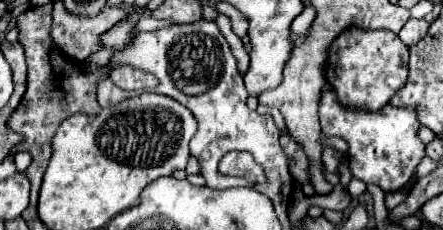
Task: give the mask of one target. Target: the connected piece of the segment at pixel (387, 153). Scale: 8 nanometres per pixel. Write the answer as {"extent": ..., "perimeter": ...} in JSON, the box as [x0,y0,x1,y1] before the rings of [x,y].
{"extent":[319,84,425,192],"perimeter":[[[325,84],[321,90],[319,118],[325,136],[339,136],[349,144],[349,170],[355,178],[377,184],[385,192],[395,192],[411,180],[417,164],[425,156],[425,144],[419,140],[417,132],[421,122],[417,110],[411,106],[391,106],[385,104],[377,112],[365,108],[347,108],[337,100],[333,86]]]}

